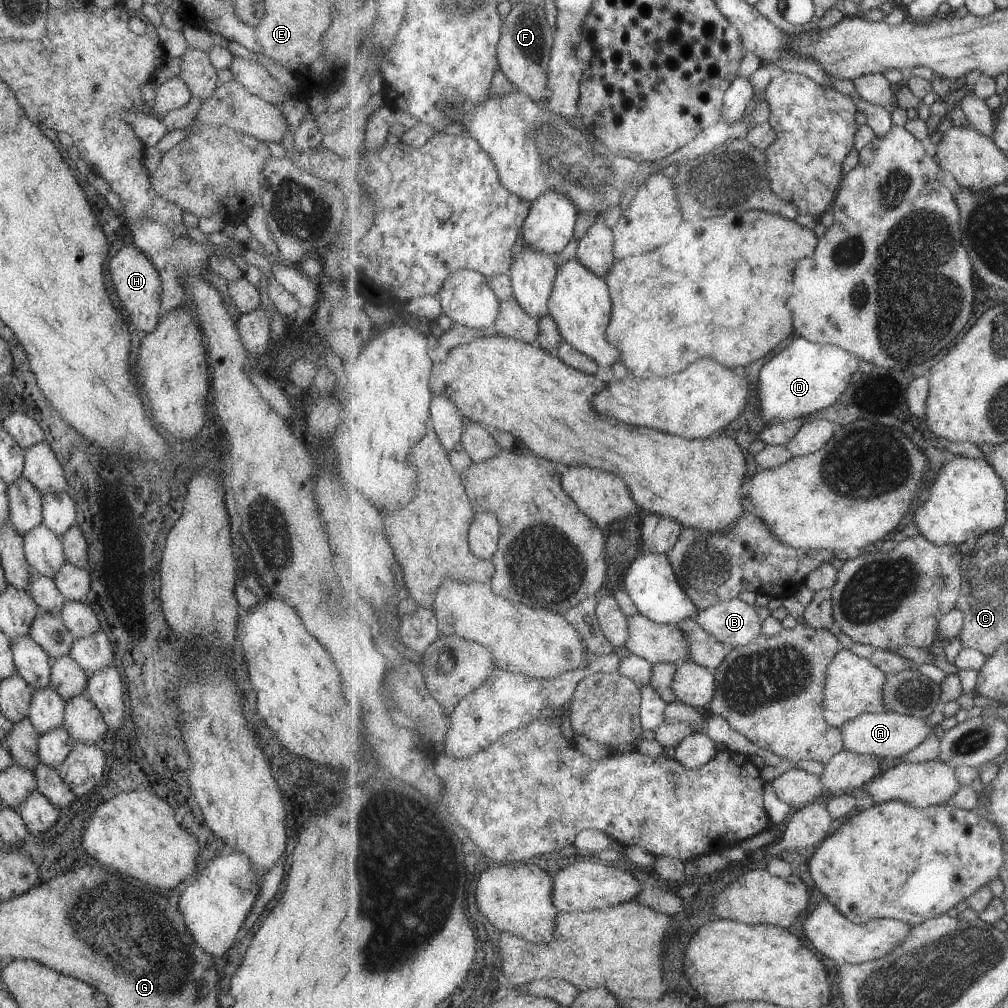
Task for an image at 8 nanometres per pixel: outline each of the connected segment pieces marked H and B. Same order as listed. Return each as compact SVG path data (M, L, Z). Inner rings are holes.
M129 241L109 260L109 274L113 278L113 286L121 300L123 312L127 314L131 324L145 334L153 332L160 318L159 309L162 295L162 284L153 263Z
M738 597L719 601L699 611L696 621L717 640L733 648L753 642L762 634L764 623L754 605L749 605Z

